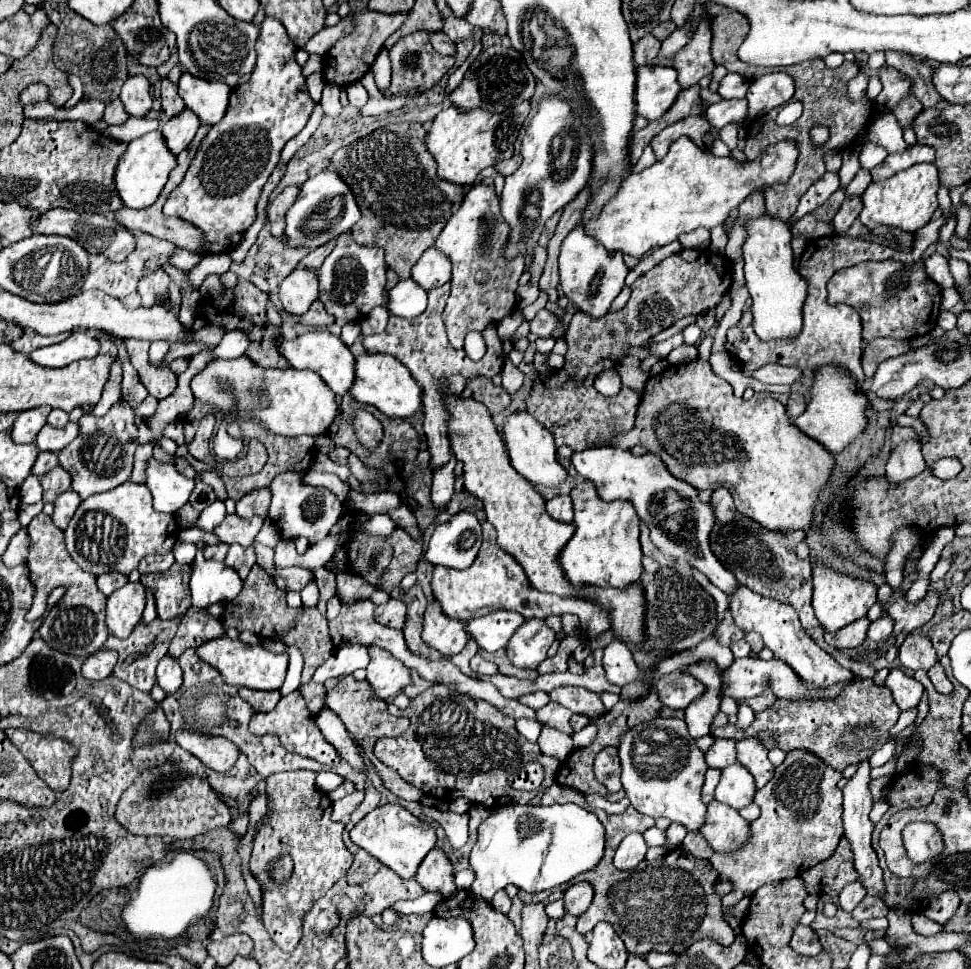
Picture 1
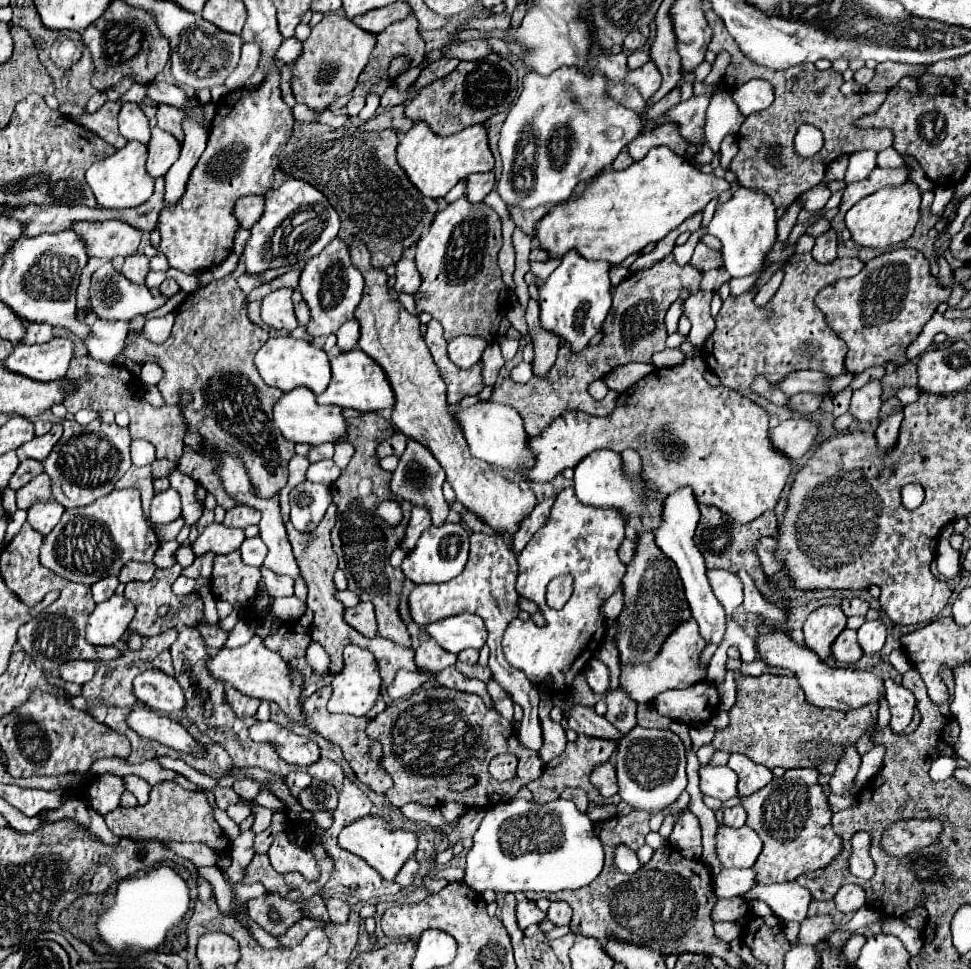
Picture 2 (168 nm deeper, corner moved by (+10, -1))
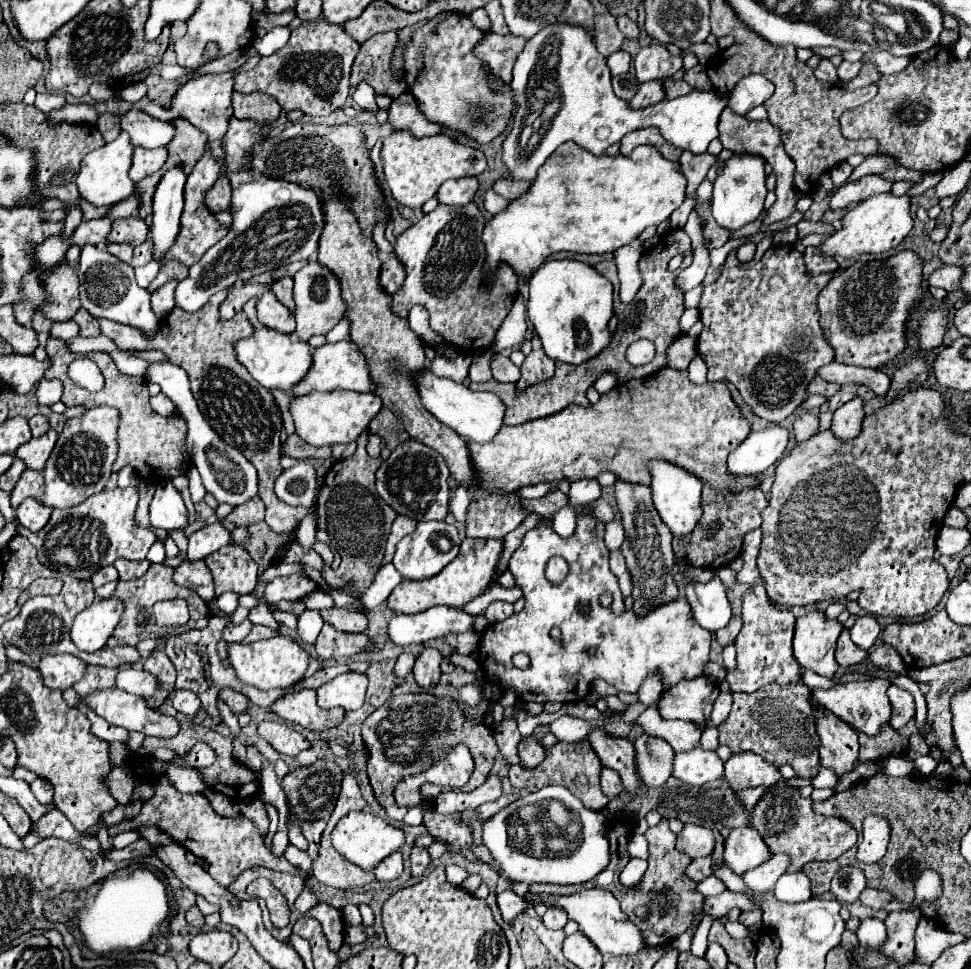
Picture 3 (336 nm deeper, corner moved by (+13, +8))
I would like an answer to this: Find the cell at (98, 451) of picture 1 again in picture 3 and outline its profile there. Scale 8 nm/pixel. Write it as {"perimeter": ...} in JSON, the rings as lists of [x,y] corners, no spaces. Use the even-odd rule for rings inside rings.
{"perimeter":[[[94,406],[86,410],[82,416],[66,420],[64,432],[58,436],[56,448],[48,458],[44,468],[46,492],[40,498],[44,506],[50,508],[72,508],[84,502],[88,496],[102,492],[106,480],[110,478],[112,464],[118,452],[118,412],[112,406]]]}

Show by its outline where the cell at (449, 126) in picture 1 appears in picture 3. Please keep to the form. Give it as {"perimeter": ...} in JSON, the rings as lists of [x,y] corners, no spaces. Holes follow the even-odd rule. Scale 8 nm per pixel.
{"perimeter":[[[392,132],[388,138],[384,138],[382,162],[386,182],[394,200],[408,208],[420,208],[426,200],[430,200],[436,194],[436,188],[440,188],[442,182],[452,178],[478,176],[486,168],[484,152],[476,148],[468,148],[440,134],[416,140],[414,136],[408,136],[408,132]]]}

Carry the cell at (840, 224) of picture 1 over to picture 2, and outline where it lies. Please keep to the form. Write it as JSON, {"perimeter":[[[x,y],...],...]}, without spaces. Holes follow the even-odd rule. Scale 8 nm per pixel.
{"perimeter":[[[831,227],[829,231],[825,231],[823,235],[819,235],[815,239],[815,247],[813,247],[813,257],[819,263],[827,263],[833,261],[837,257],[837,231]]]}

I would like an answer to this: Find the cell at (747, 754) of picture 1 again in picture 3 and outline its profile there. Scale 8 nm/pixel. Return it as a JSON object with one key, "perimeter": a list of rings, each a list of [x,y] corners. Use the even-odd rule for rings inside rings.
{"perimeter":[[[752,752],[734,754],[724,764],[724,768],[732,790],[746,790],[756,786],[770,788],[782,780],[782,774],[774,764],[768,764],[762,756],[754,756]]]}

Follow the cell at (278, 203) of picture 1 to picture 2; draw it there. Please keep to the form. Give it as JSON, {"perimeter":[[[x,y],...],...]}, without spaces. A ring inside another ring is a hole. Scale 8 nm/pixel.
{"perimeter":[[[249,195],[241,197],[235,205],[235,215],[239,217],[239,223],[243,229],[251,229],[265,209],[265,197],[263,195]]]}

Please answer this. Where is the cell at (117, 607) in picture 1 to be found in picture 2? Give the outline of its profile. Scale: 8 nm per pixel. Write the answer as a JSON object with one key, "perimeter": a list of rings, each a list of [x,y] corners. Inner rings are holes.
{"perimeter":[[[113,595],[89,615],[87,641],[93,645],[115,645],[127,631],[133,615],[135,605],[125,595]]]}

